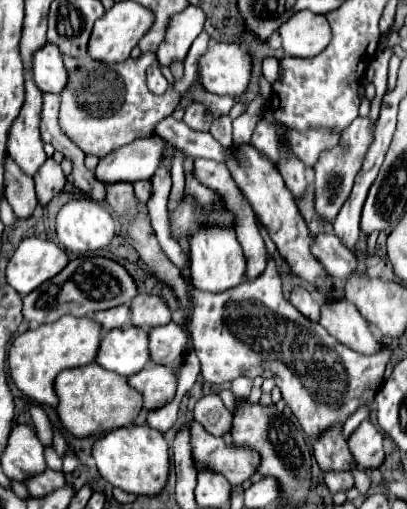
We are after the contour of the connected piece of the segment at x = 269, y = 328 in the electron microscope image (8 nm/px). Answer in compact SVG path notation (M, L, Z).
M137 202L137 216L129 222L125 240L137 250L147 270L177 298L173 320L191 334L205 382L219 386L239 376L251 380L273 378L285 404L311 438L335 422L345 422L359 406L373 402L391 358L389 346L383 346L373 356L365 356L337 342L319 322L311 324L311 320L299 314L283 296L281 278L271 256L267 270L257 280L243 282L243 286L225 290L223 294L211 294L195 288L165 256L145 202Z

